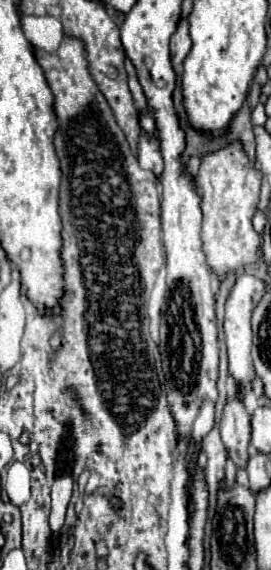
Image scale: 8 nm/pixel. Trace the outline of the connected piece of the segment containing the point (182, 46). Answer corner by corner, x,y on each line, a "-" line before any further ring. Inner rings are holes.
187,19
179,21
177,31
171,35
171,63
173,63
173,71
177,75
181,75
183,71
183,61
187,57
187,53
191,51
191,37
189,37
189,23

